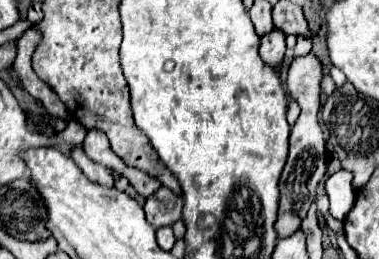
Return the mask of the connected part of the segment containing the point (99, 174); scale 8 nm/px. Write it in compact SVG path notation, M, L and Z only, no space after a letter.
M79 144L77 148L73 148L73 152L71 152L71 156L73 156L73 160L75 160L75 164L83 170L83 174L89 178L89 180L93 180L93 182L97 182L97 184L101 184L101 186L113 186L113 174L111 174L111 170L109 168L105 168L105 166L101 166L101 164L95 164L93 160L89 160L87 158L87 154L83 152L83 146Z

